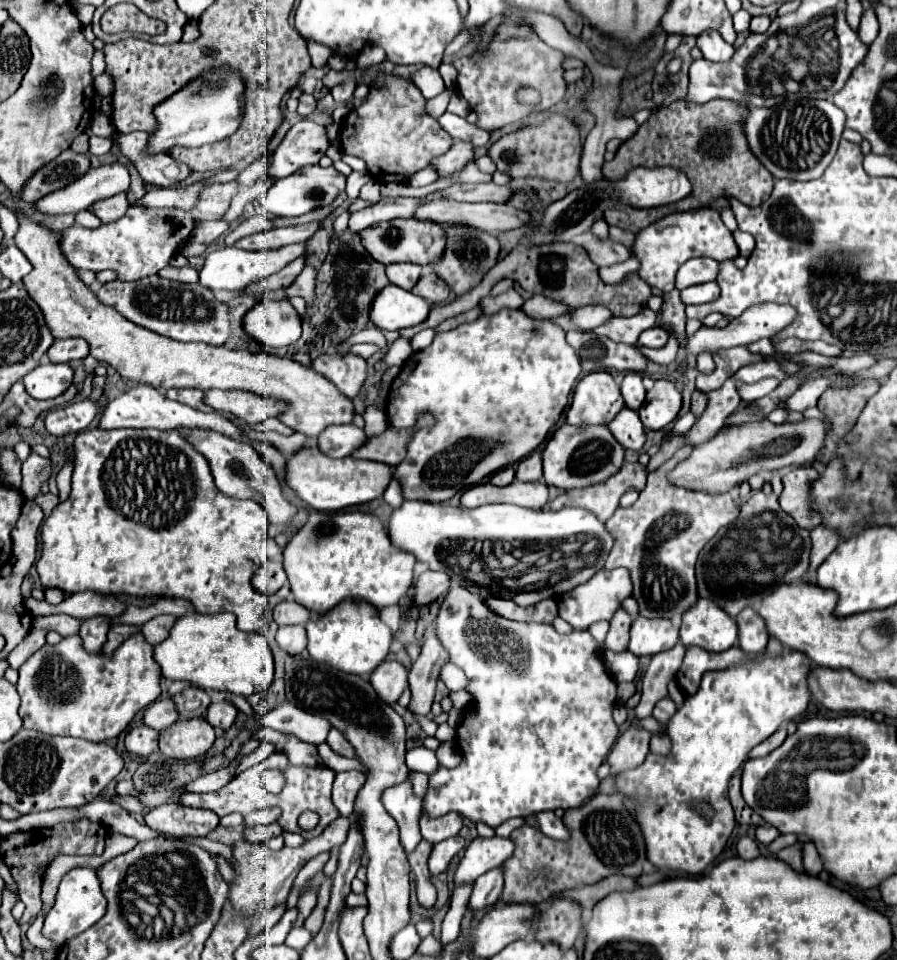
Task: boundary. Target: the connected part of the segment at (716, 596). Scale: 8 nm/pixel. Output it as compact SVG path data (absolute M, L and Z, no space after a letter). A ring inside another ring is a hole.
M753 495L741 505L741 515L727 531L703 547L697 559L699 597L709 597L733 619L749 607L749 599L761 599L783 583L801 581L809 569L809 531L797 527L793 517L781 511L775 495Z

